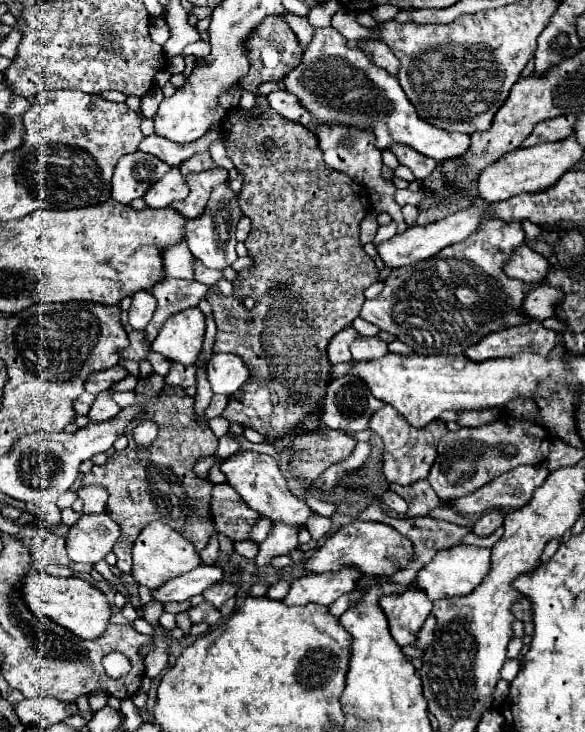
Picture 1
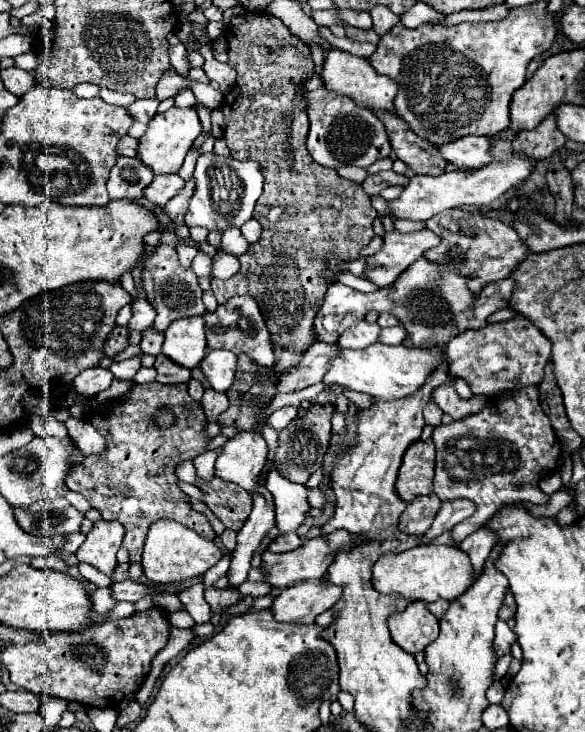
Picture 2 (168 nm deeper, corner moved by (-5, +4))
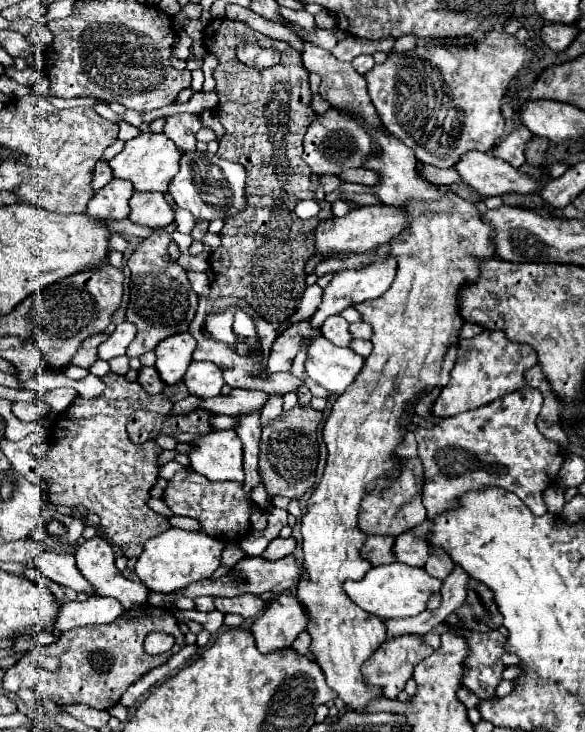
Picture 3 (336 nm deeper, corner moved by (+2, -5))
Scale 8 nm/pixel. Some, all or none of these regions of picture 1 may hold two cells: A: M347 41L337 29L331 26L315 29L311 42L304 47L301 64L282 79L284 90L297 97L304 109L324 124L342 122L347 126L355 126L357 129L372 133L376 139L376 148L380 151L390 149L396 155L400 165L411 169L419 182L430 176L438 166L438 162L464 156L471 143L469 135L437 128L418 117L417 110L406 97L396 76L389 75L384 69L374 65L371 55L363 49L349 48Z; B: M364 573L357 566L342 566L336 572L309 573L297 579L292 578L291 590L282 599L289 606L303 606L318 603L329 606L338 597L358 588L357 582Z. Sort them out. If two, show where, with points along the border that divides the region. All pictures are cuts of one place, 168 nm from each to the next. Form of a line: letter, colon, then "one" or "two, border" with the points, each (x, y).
A: two, border (390, 148), (395, 143), (405, 144), (414, 150), (431, 156), (437, 162)
B: one

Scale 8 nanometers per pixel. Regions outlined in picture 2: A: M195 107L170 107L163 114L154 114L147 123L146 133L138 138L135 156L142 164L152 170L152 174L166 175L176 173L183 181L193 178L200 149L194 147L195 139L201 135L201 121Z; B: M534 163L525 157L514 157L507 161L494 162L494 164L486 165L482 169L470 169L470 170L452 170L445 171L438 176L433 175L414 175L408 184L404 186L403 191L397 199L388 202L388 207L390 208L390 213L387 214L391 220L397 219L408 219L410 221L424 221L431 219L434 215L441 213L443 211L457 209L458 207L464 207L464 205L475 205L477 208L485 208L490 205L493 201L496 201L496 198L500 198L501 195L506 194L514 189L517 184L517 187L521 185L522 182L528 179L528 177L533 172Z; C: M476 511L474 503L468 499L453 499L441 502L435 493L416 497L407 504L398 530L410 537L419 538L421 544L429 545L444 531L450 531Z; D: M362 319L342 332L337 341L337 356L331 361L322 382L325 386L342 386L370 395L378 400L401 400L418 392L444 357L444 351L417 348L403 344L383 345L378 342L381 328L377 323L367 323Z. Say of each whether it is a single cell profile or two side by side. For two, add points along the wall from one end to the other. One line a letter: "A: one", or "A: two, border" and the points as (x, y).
A: two, border (192, 145), (188, 149), (177, 173)
B: one
C: two, border (441, 502), (433, 516), (432, 522), (420, 535), (420, 538)
D: two, border (377, 343), (369, 344), (363, 348), (339, 348)

